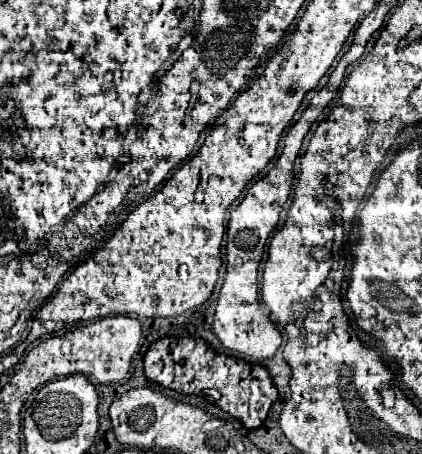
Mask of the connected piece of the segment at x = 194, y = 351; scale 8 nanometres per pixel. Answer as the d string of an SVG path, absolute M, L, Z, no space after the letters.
M163 337L151 343L145 353L145 375L149 381L179 393L203 395L203 389L217 389L221 393L223 411L237 417L247 429L257 429L277 399L273 377L263 365L251 365L243 359L215 353L199 337Z

